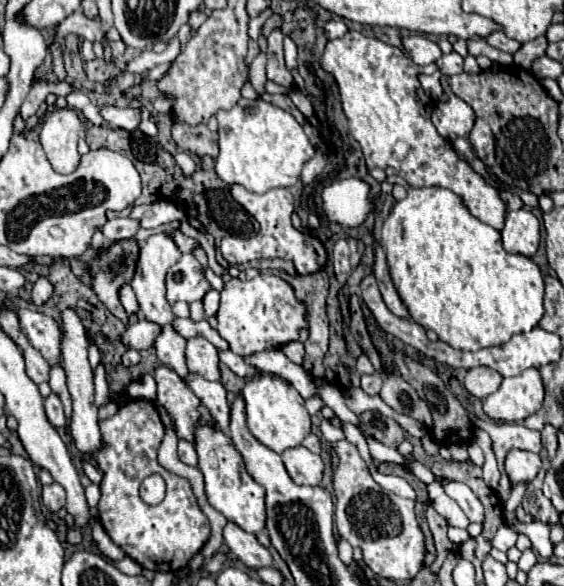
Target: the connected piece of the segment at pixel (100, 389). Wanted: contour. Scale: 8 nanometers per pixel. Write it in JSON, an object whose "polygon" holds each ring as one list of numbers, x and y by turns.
{"polygon":[[100,362,98,368,94,370,94,402,96,406,100,407,112,400,112,392,108,388,108,382,106,382,106,370,104,370,104,364]]}

